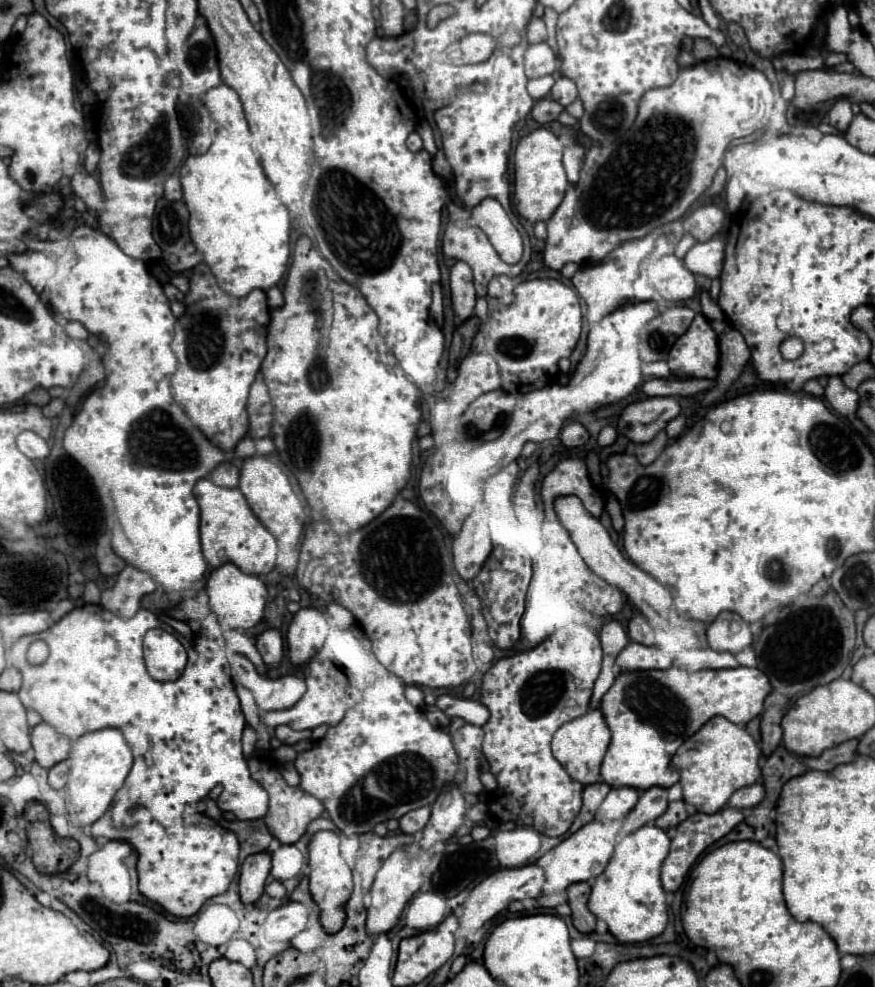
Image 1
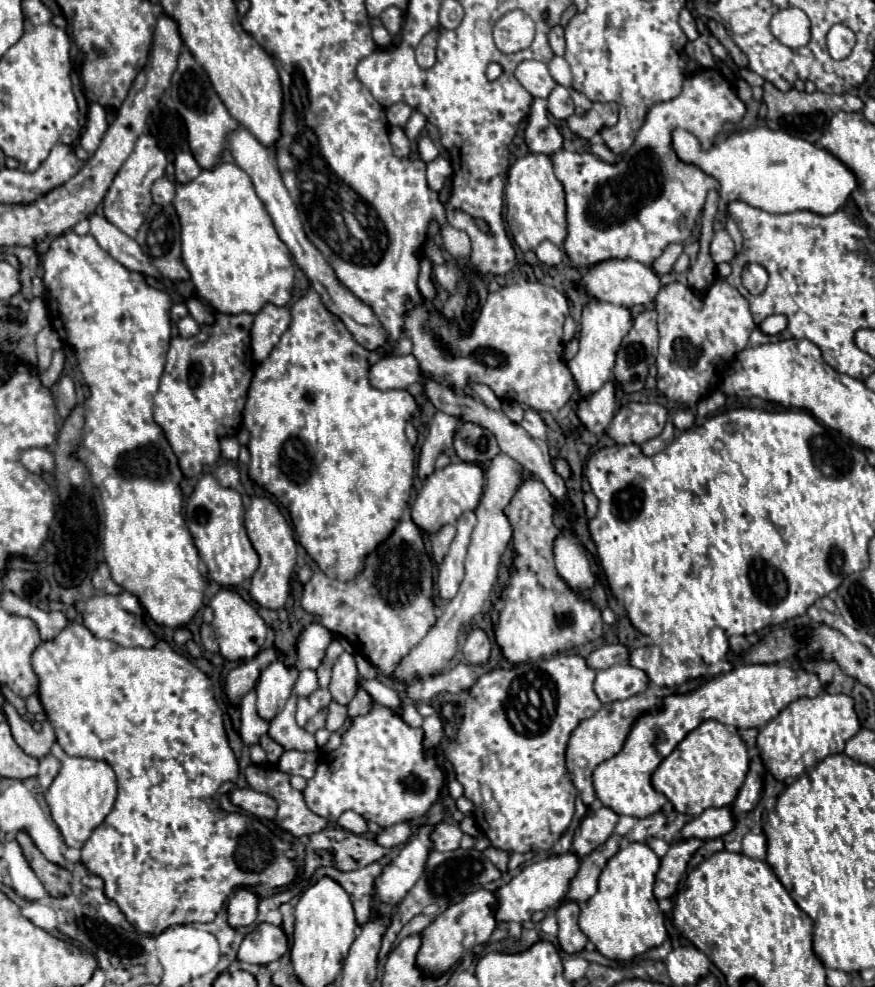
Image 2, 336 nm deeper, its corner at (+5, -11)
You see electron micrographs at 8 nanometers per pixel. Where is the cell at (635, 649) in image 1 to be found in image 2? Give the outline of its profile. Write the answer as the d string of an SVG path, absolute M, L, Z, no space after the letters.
M617 664L599 670L595 678L595 692L603 704L637 696L647 686L649 686L647 674L631 664Z

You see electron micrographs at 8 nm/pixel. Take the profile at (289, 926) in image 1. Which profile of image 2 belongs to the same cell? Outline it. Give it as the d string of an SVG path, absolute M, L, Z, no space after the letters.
M263 922L243 938L237 958L247 964L269 964L279 960L287 948L289 944L283 928Z

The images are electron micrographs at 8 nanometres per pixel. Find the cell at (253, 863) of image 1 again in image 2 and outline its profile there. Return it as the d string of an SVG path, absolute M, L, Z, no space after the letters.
M239 888L227 904L229 926L241 928L253 924L258 916L258 902L259 898L253 892L249 892L247 888Z

